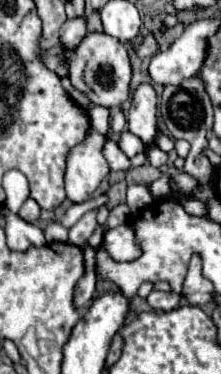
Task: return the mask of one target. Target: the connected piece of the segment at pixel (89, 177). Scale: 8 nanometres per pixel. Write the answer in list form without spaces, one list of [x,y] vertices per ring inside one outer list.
[[[89,129],[89,135],[73,147],[67,155],[65,169],[65,191],[73,203],[87,201],[93,191],[99,187],[103,177],[109,175],[109,163],[103,155],[105,135]]]

